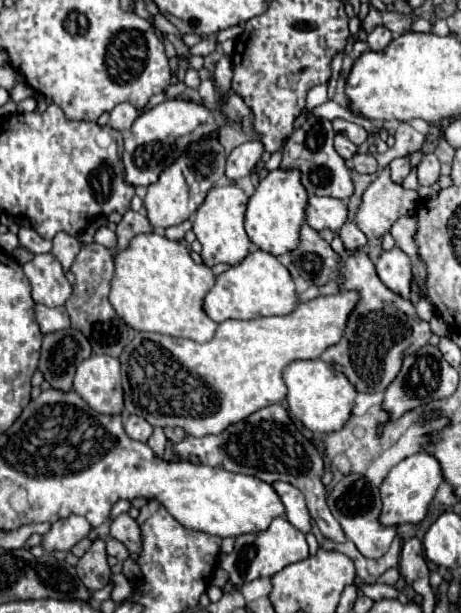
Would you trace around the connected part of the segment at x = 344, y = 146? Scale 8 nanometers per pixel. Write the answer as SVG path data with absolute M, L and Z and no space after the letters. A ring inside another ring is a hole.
M340 133L334 137L334 149L336 149L338 155L344 157L346 161L356 153L356 145L354 145L352 141L348 141L348 139L346 139L344 135L340 135Z

